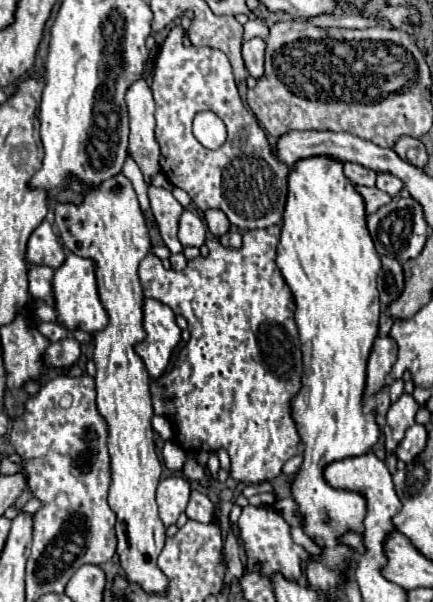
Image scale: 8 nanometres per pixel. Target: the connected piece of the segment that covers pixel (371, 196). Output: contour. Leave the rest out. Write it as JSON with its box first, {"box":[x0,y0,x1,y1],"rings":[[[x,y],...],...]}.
{"box":[354,185,392,215],"rings":[[[356,185],[354,187],[360,195],[362,195],[362,199],[364,199],[364,205],[366,205],[366,213],[370,215],[370,213],[374,213],[374,211],[378,211],[382,205],[386,205],[392,197],[390,195],[386,195],[384,191],[380,191],[378,187],[364,187],[364,185]]]}

